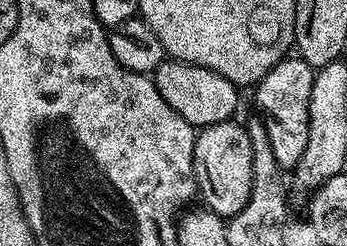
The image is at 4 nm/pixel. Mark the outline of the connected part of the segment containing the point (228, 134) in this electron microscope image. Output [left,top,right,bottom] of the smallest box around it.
[194,120,254,220]

